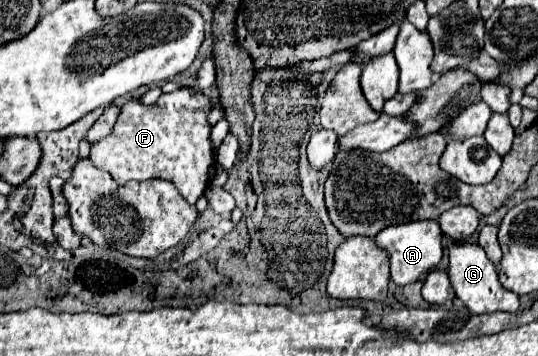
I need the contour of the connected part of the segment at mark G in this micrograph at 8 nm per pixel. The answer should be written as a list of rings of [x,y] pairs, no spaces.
[[[450,243],[450,267],[448,267],[448,277],[452,283],[452,289],[456,297],[468,307],[472,315],[482,315],[482,313],[496,313],[496,311],[508,311],[516,313],[520,307],[520,297],[508,289],[504,289],[498,281],[498,273],[494,263],[486,257],[484,249],[474,243]]]

